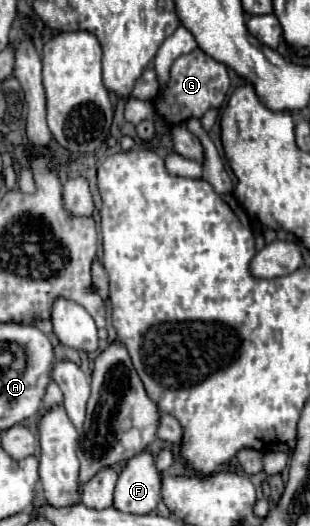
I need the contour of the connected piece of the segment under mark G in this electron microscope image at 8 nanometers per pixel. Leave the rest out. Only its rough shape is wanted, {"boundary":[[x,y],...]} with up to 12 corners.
{"boundary":[[195,49],[175,59],[155,109],[201,119],[229,91],[227,67]]}

